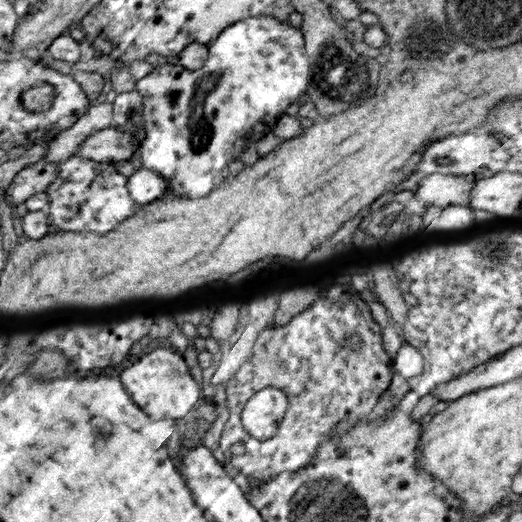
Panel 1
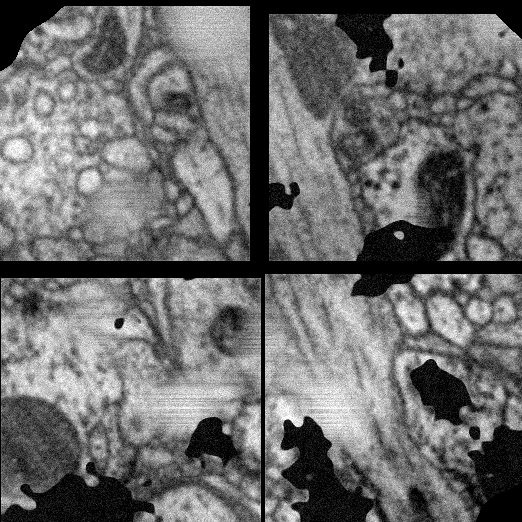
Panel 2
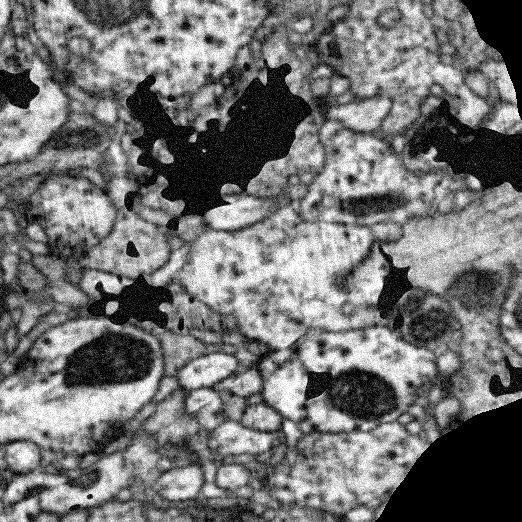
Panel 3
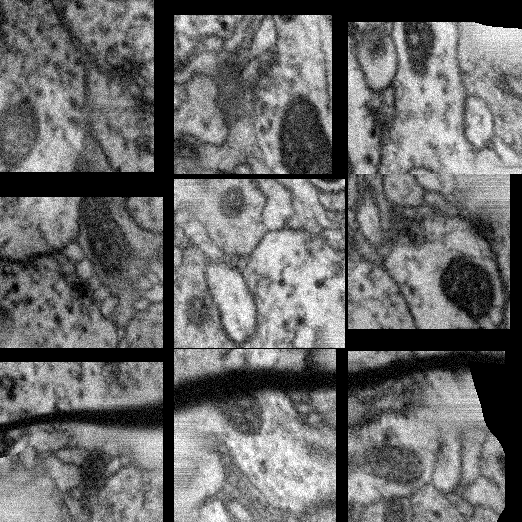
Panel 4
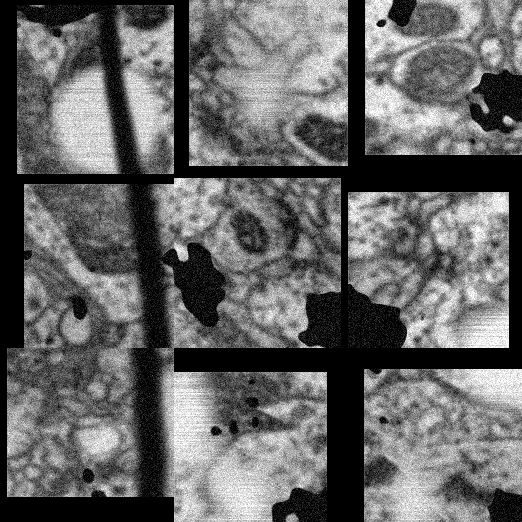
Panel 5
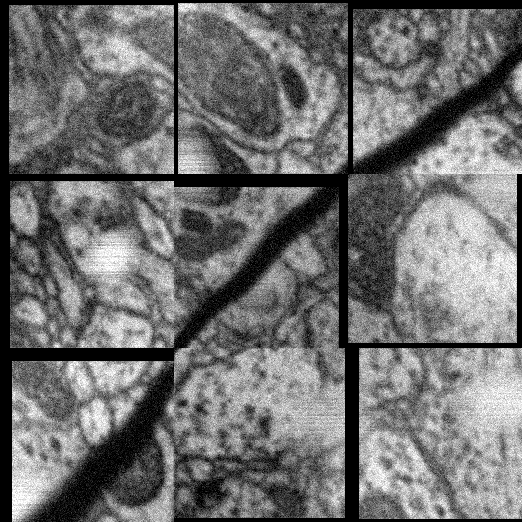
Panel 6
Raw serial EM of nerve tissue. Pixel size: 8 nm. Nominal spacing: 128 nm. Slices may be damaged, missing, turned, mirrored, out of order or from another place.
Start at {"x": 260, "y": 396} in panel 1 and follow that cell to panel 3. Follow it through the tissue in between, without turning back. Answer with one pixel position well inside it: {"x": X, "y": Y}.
{"x": 166, "y": 16}

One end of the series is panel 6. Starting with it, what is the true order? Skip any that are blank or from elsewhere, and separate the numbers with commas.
6, 5, 4, 3, 2, 1

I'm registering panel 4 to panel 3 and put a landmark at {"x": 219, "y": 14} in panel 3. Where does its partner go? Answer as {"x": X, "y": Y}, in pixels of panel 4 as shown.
{"x": 56, "y": 402}

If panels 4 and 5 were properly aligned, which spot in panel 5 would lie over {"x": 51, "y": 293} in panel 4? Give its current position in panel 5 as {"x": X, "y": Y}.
{"x": 193, "y": 466}

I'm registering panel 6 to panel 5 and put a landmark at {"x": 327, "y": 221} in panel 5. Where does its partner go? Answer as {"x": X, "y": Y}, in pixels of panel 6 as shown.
{"x": 246, "y": 369}

